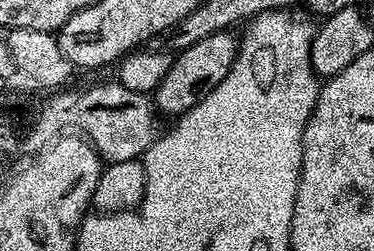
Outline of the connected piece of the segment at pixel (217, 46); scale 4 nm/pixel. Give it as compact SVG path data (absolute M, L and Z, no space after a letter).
M228 30L215 32L175 53L170 70L166 70L166 78L162 78L154 91L154 108L157 113L165 112L171 118L183 116L198 102L202 102L202 98L206 98L206 94L210 94L210 90L222 82L222 78L226 78L238 51L237 37L231 34Z

